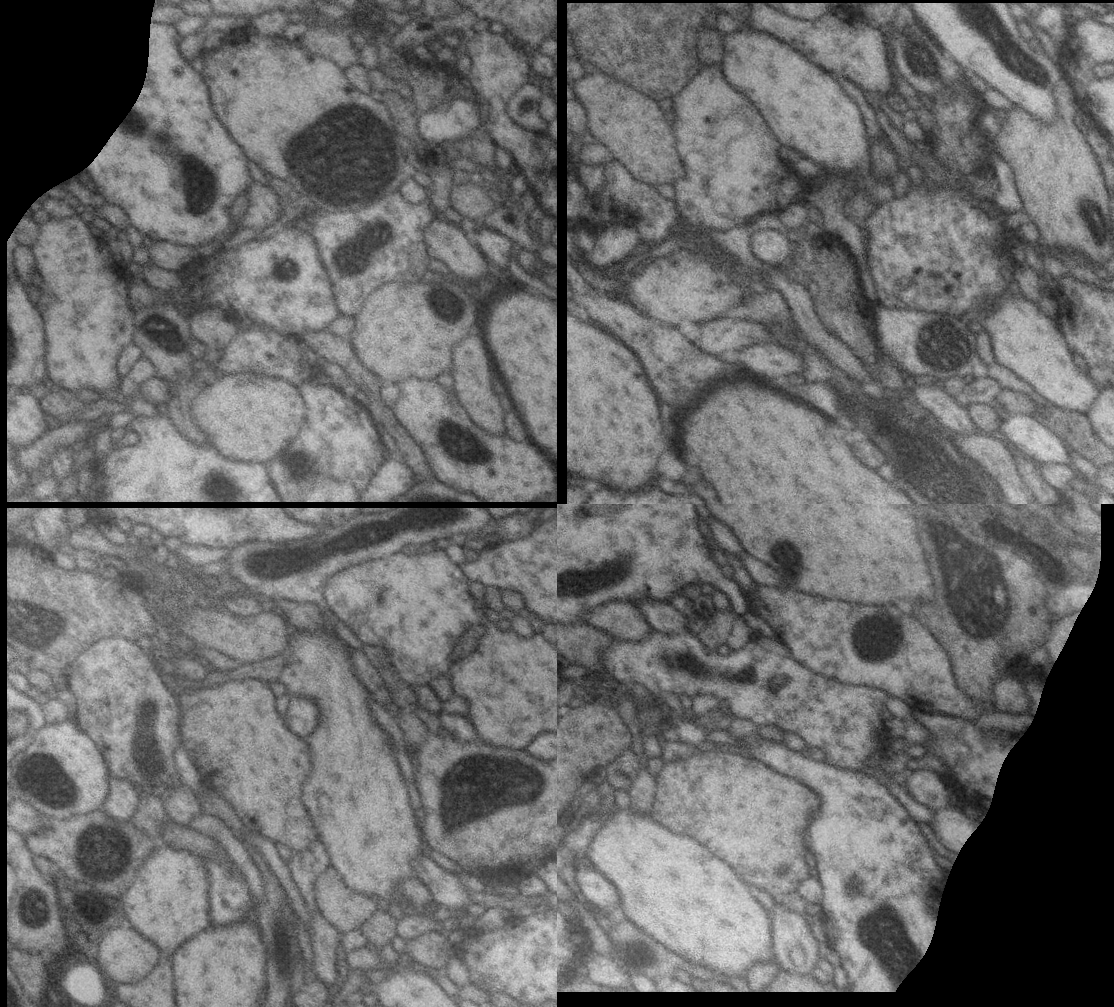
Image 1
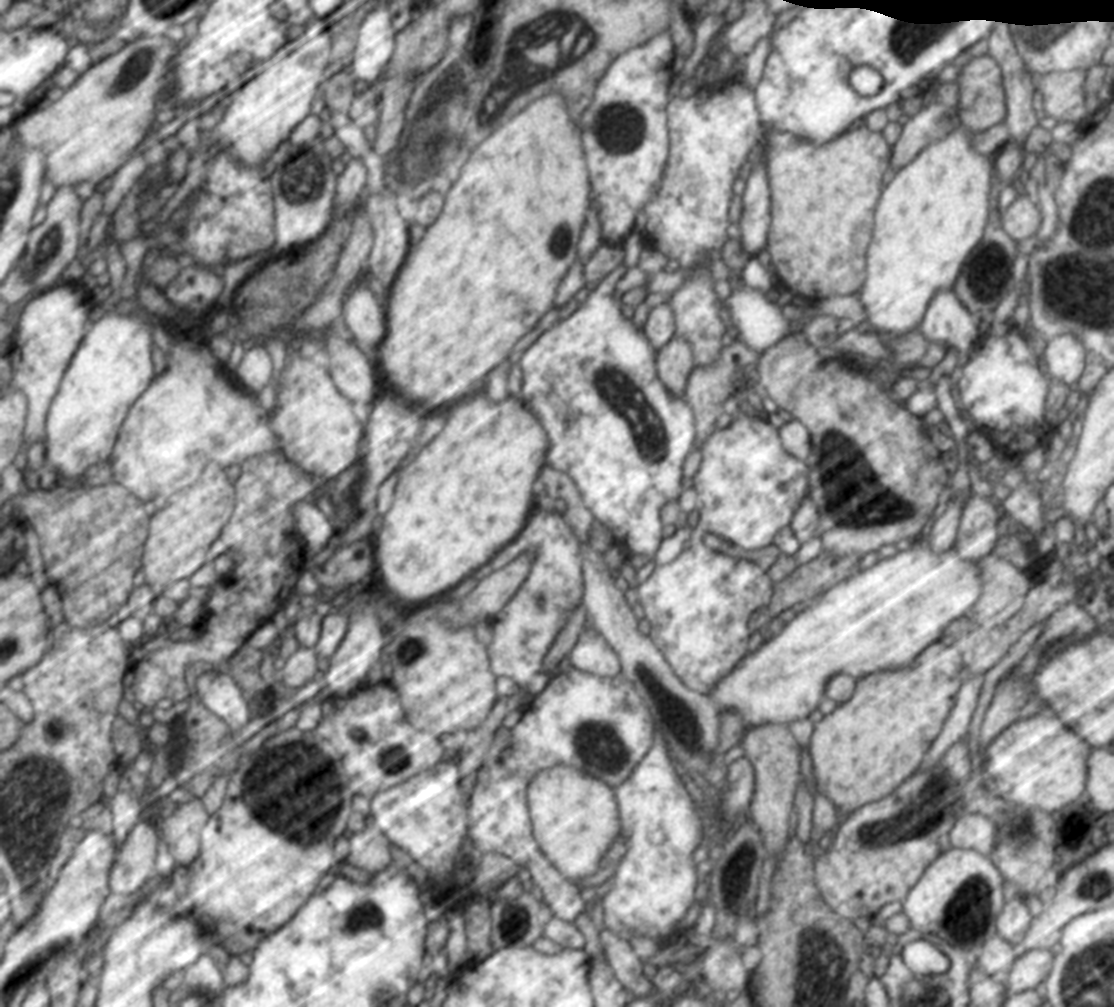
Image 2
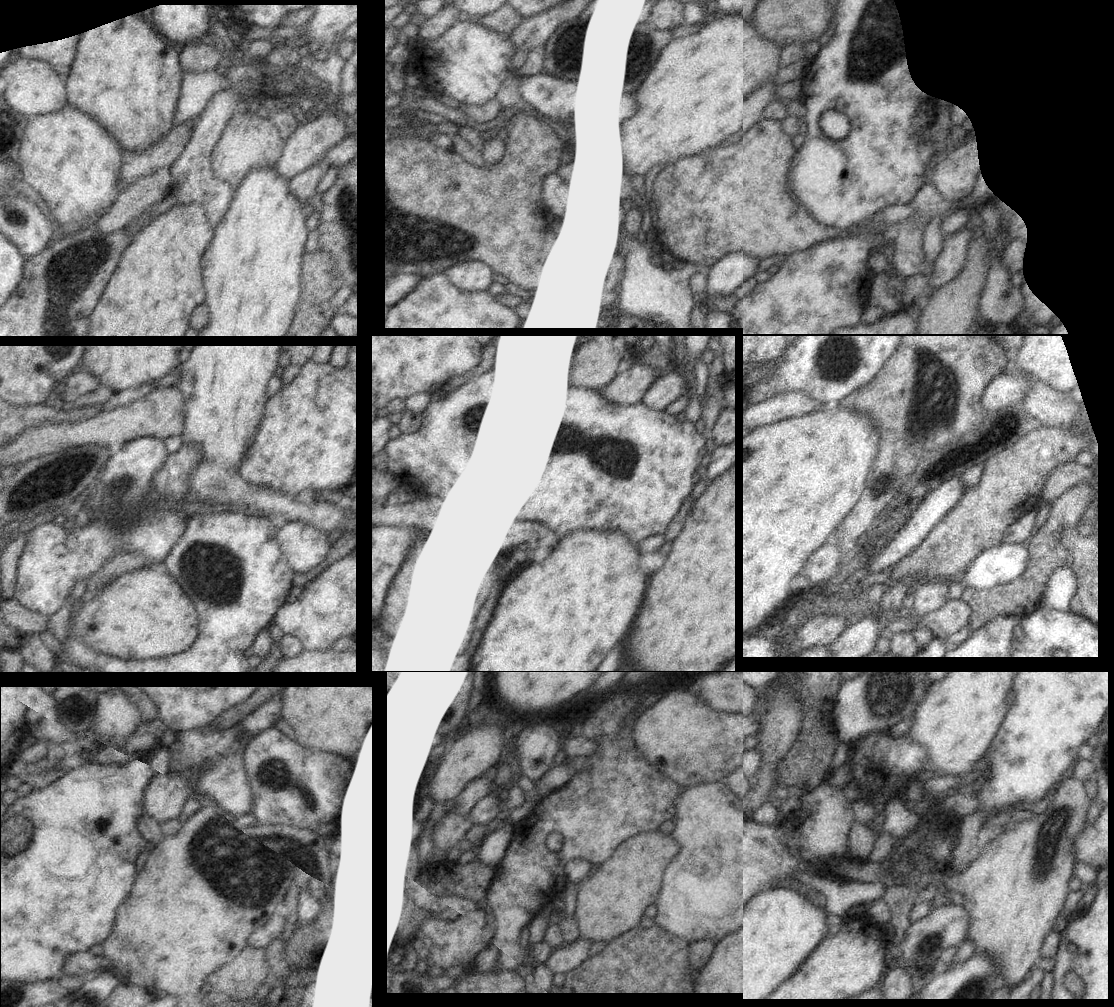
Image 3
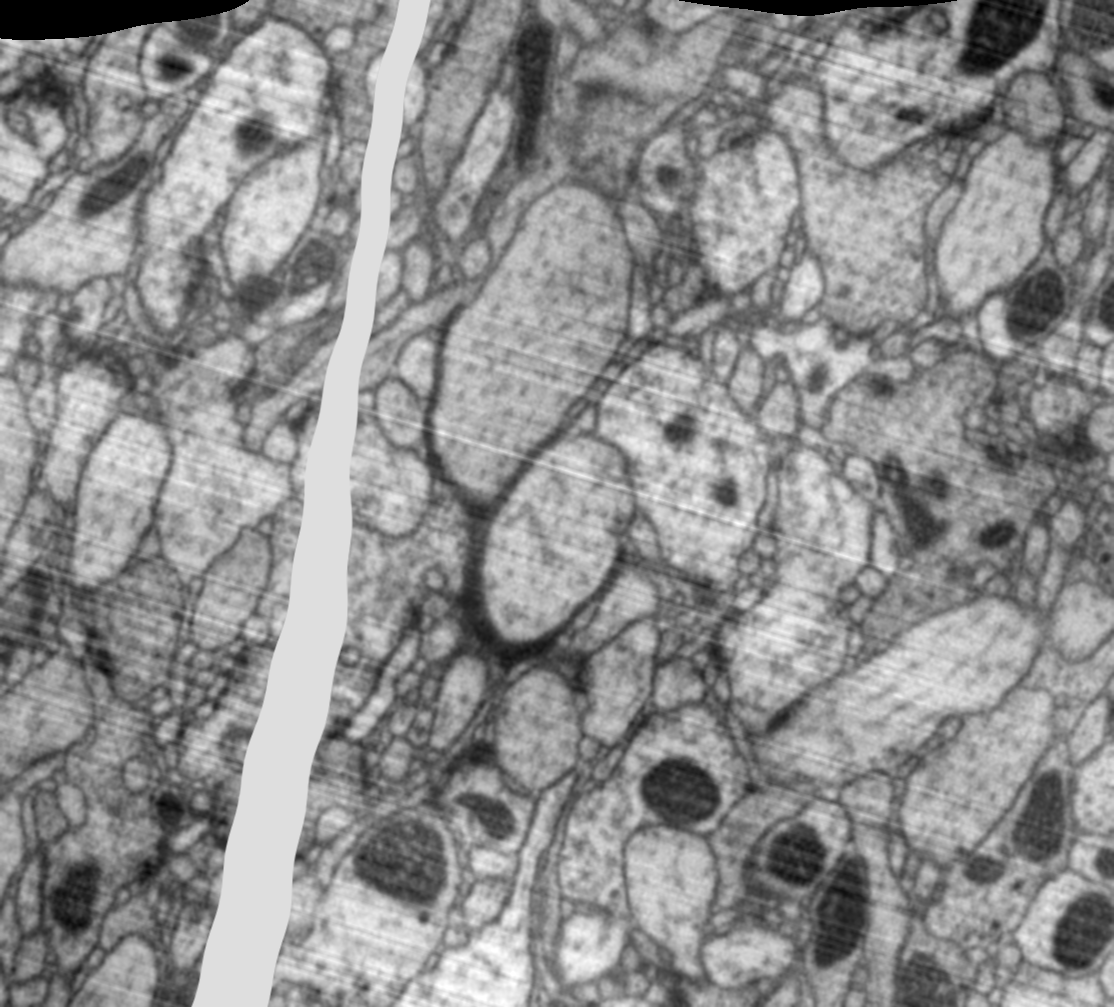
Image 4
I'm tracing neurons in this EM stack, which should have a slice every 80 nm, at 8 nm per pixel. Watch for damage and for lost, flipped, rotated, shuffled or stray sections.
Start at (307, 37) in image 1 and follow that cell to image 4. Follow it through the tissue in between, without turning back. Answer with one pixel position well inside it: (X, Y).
(297, 902)

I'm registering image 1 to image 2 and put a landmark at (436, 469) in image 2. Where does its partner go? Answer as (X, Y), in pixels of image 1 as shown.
(620, 389)

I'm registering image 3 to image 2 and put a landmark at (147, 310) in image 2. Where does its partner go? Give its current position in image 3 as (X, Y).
(825, 874)

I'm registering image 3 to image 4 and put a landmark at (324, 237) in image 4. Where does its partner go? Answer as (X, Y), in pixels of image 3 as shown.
(902, 678)

